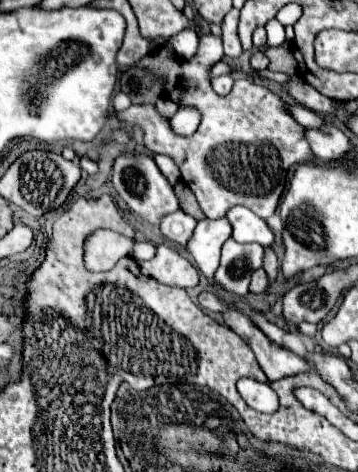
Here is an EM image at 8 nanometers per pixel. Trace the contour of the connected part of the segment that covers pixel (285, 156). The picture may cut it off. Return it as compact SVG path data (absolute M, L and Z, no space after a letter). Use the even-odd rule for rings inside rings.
M202 33L198 51L190 59L182 59L166 47L158 47L132 65L158 75L164 81L164 93L178 107L198 109L202 115L194 135L186 139L166 139L166 143L152 153L174 159L182 181L196 195L196 201L208 219L226 217L234 205L248 207L258 217L268 219L278 207L286 171L294 163L312 161L314 155L308 151L304 139L306 129L284 111L284 101L268 87L244 77L236 79L232 91L224 97L212 91L210 69L222 59L222 39L212 33Z

